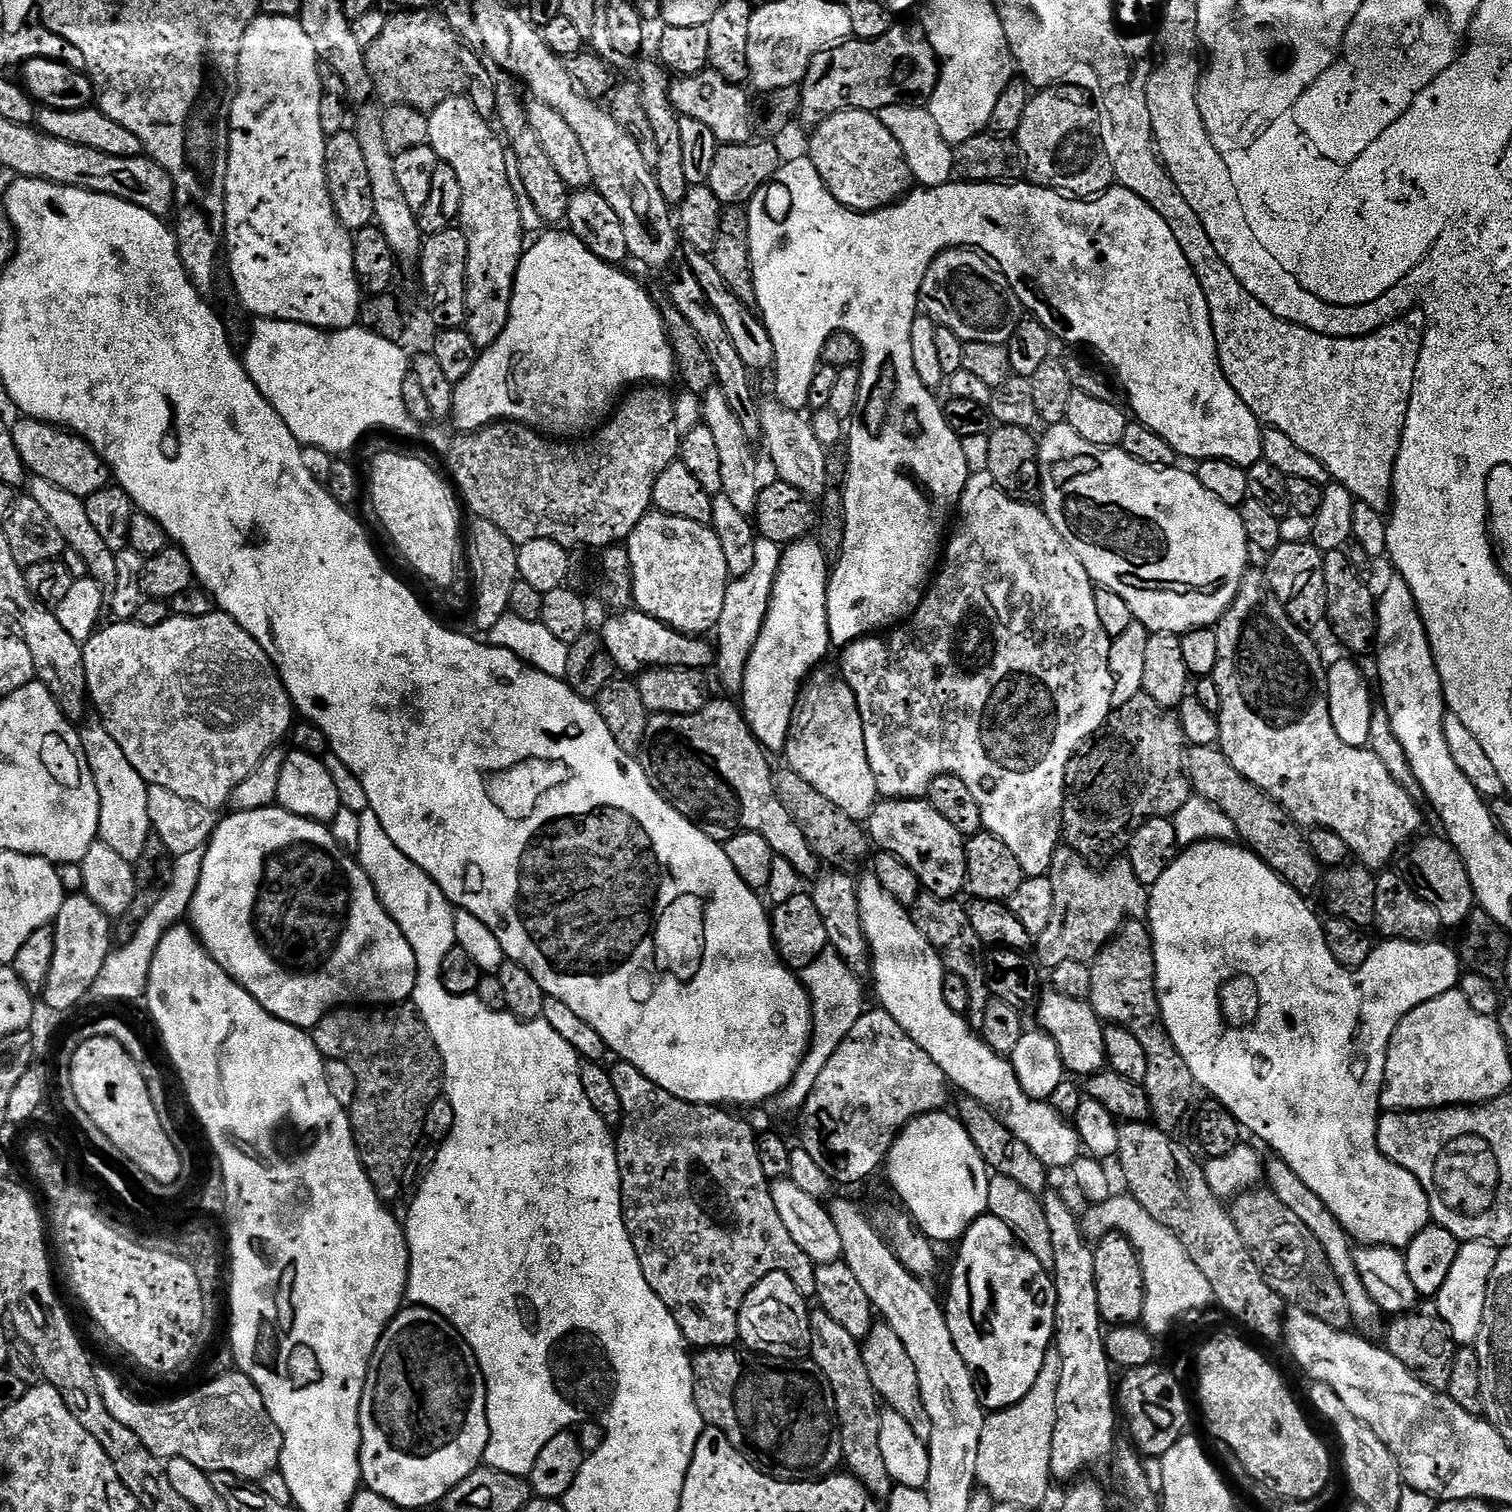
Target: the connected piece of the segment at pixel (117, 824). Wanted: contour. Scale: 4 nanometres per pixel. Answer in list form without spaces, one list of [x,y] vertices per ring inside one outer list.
[[[107,728],[79,729],[82,750],[86,754],[86,762],[94,774],[94,786],[98,786],[100,799],[100,835],[99,843],[110,846],[122,858],[136,861],[146,850],[148,837],[153,835],[150,822],[150,806],[148,805],[148,783],[130,766],[130,758],[122,754],[122,746],[114,742]]]

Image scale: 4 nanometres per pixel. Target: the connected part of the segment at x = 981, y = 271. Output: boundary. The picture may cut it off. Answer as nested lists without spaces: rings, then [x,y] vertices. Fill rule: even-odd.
[[[962,248],[941,252],[930,270],[926,270],[920,304],[939,327],[954,330],[966,342],[1007,345],[1022,318],[1020,299],[1004,273],[979,251]]]

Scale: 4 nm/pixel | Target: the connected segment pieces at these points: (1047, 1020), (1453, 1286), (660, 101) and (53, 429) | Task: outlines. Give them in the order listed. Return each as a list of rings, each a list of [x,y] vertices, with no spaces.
[[[1048,990],[1039,997],[1034,1014],[1040,1019],[1039,1027],[1042,1031],[1050,1038],[1054,1038],[1064,1067],[1073,1077],[1087,1078],[1105,1067],[1105,1025],[1088,1000],[1066,998],[1066,994]]]
[[[1469,1240],[1461,1243],[1458,1258],[1454,1258],[1454,1266],[1450,1266],[1450,1274],[1446,1274],[1446,1282],[1442,1282],[1440,1292],[1434,1298],[1434,1303],[1438,1306],[1446,1326],[1450,1326],[1450,1334],[1457,1345],[1475,1345],[1482,1330],[1488,1283],[1496,1265],[1497,1255],[1497,1245],[1486,1240]]]
[[[655,59],[639,60],[635,61],[634,80],[642,90],[642,106],[646,106],[646,118],[650,118],[650,130],[654,130],[654,142],[658,142],[658,162],[654,166],[658,190],[662,190],[662,198],[666,198],[668,205],[678,206],[686,198],[690,187],[682,166],[682,134],[678,131],[681,115],[668,97],[670,78],[664,66]]]
[[[20,418],[17,424],[11,425],[11,429],[14,446],[18,446],[18,454],[22,458],[25,469],[32,476],[46,478],[46,482],[54,482],[54,486],[62,486],[62,490],[70,490],[70,494],[85,498],[109,487],[108,464],[85,442],[83,436],[69,432],[63,426],[27,418]]]

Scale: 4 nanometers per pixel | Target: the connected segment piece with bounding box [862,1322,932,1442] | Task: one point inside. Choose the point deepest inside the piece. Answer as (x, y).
(895, 1381)

